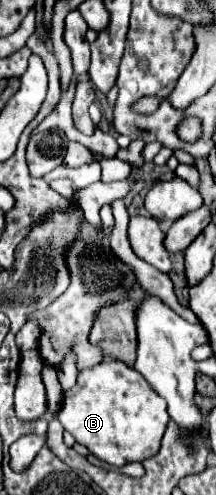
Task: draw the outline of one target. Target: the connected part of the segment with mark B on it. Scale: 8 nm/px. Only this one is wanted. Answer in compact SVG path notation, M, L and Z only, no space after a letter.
M117 359L79 371L75 387L63 393L63 405L55 417L77 443L113 467L153 457L161 449L161 439L169 423L165 399L133 367Z

